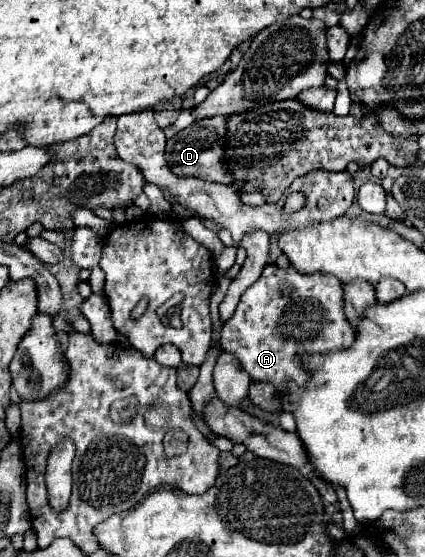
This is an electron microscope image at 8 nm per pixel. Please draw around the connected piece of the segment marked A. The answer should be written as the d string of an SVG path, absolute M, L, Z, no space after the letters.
M265 265L257 283L253 283L245 295L241 297L235 315L223 325L223 351L233 353L243 369L251 375L253 381L265 381L279 391L285 387L285 381L295 381L297 385L305 385L309 381L309 373L299 367L295 355L301 351L319 351L327 353L333 349L345 349L353 343L355 331L345 319L343 311L343 289L339 279L333 275L301 275L293 267L279 269L277 265Z

